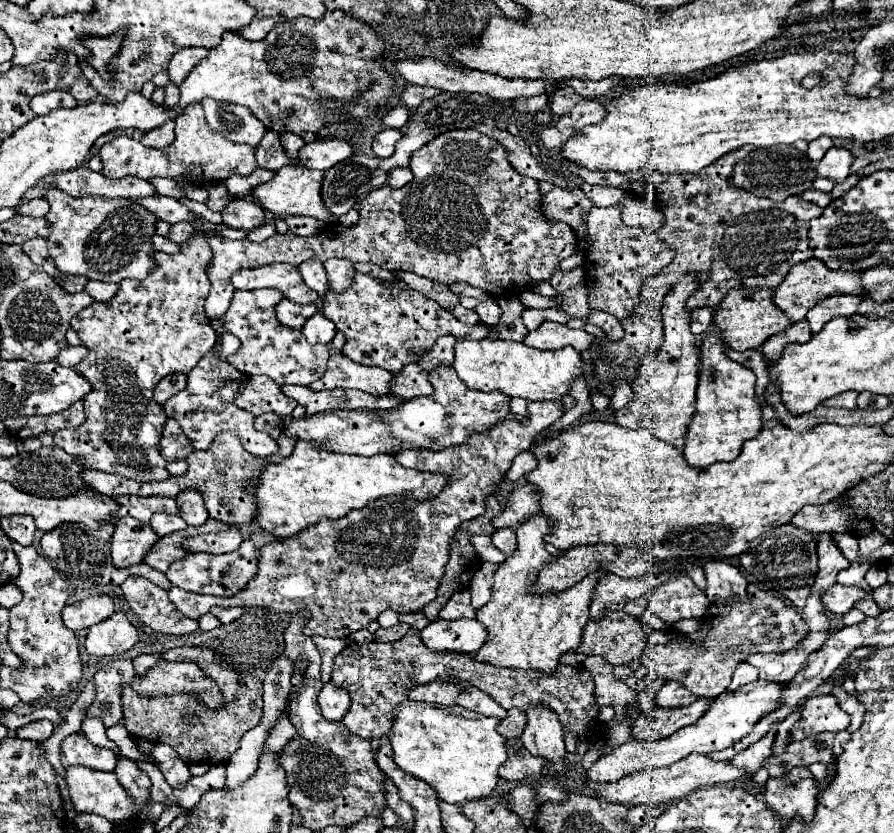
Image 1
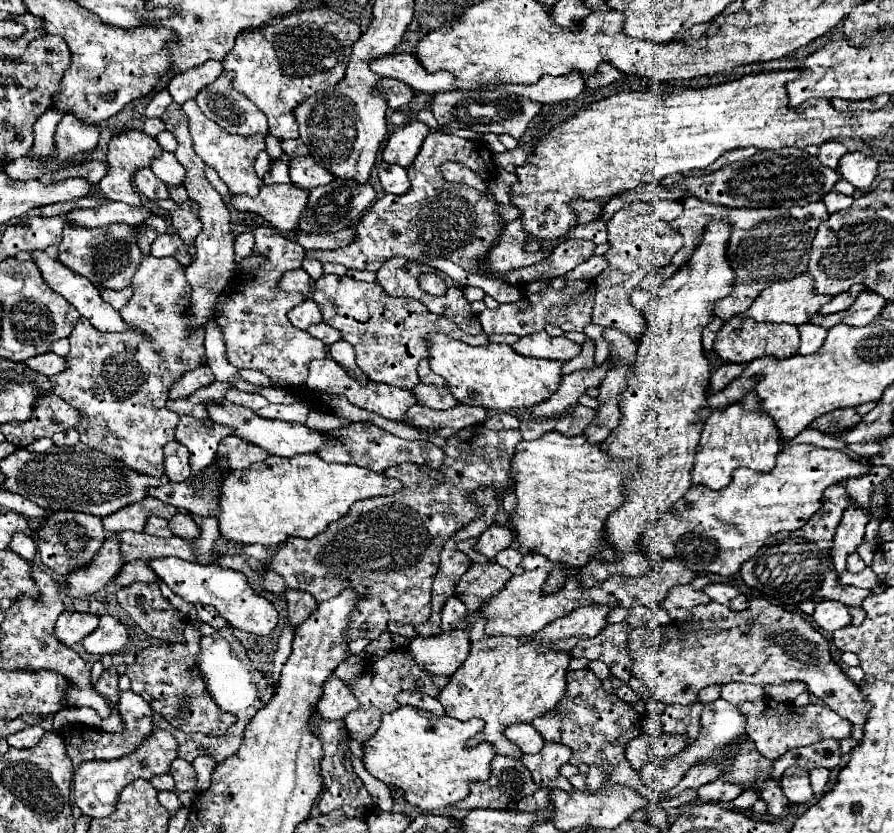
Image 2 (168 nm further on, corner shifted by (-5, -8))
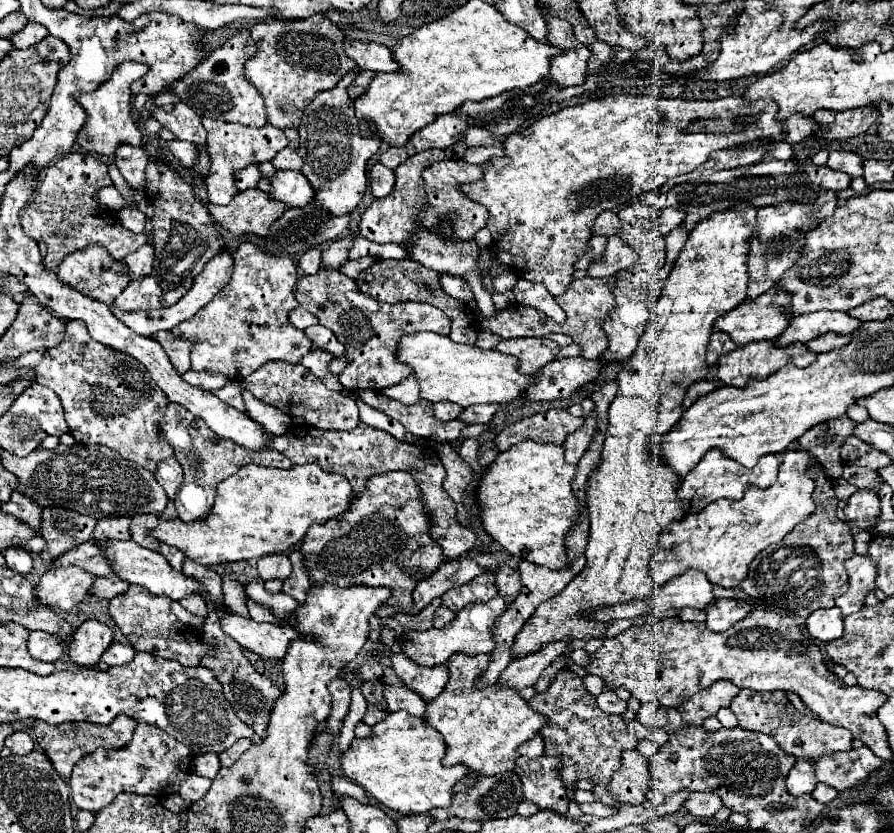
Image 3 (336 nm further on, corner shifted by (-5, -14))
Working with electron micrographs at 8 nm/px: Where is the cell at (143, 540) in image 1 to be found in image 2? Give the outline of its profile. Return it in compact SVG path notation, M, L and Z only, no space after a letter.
M114 538L106 540L100 548L100 554L90 562L90 566L80 568L78 572L66 576L66 584L70 586L70 596L84 596L104 588L106 584L114 582L124 564L126 562L122 560L118 540Z

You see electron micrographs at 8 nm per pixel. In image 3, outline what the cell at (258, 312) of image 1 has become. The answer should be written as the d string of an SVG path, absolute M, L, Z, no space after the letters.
M242 242L238 250L232 254L232 258L234 258L234 272L230 282L204 308L200 308L194 314L194 318L184 320L170 330L174 338L192 342L192 368L220 372L232 380L242 380L268 360L286 360L292 364L300 362L300 358L312 350L312 342L304 334L304 330L298 330L288 320L290 310L298 306L294 298L294 286L298 282L296 264L286 256L266 254L250 242Z

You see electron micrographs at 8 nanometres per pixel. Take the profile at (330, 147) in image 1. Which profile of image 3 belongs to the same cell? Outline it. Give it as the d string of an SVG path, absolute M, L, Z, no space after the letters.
M278 170L270 178L268 194L270 198L286 204L286 208L302 208L312 200L314 190L302 172Z

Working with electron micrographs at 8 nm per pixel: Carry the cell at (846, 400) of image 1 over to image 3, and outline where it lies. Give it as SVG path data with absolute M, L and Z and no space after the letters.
M848 416L834 418L830 422L814 426L814 430L808 430L802 438L798 438L798 444L816 460L820 460L830 478L838 480L842 476L840 446L848 436L852 436L854 426L856 422Z

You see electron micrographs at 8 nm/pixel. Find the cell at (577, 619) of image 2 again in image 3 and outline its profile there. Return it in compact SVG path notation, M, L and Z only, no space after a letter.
M568 640L552 642L552 644L542 646L542 650L538 650L538 654L528 654L524 658L510 662L510 666L500 674L498 686L508 686L508 688L514 688L514 690L534 686L534 682L538 680L542 670L546 666L550 666L550 662L558 654L562 654L566 646L568 646Z

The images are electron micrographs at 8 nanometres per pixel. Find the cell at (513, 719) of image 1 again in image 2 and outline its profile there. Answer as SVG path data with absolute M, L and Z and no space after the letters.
M512 724L506 728L506 738L514 742L524 754L536 754L544 746L544 738L530 724Z

